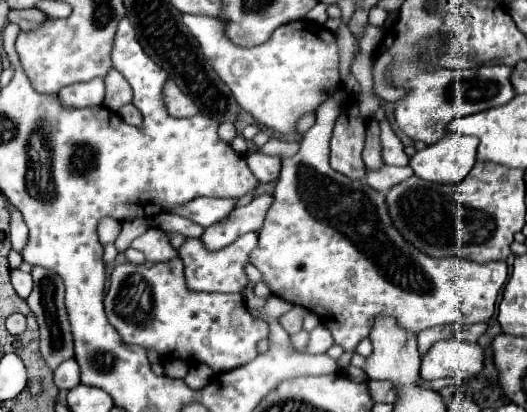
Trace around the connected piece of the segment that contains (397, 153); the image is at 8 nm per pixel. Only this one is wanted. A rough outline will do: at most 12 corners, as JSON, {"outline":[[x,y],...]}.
{"outline":[[386,119],[380,123],[382,161],[408,165],[400,139]]}

